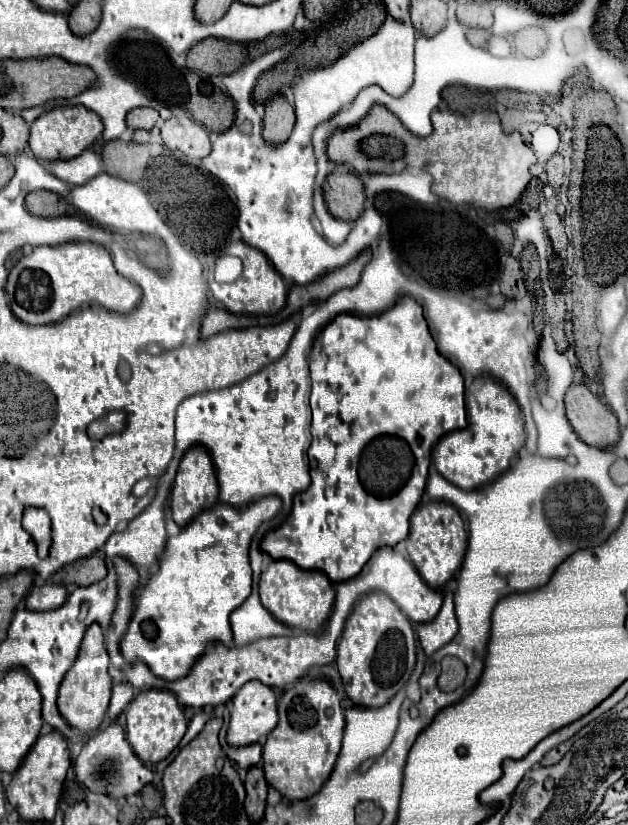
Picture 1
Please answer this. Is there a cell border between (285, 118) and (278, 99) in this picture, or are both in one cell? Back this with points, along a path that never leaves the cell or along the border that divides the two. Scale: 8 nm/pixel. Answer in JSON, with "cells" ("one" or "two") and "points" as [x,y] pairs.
{"cells":"one","points":[[281,109]]}

